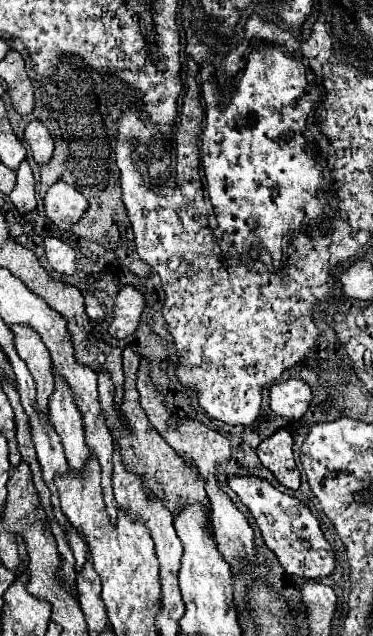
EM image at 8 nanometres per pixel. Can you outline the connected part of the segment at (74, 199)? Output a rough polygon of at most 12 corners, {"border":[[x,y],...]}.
{"border":[[57,182],[47,190],[47,218],[69,230],[87,210],[73,186]]}

